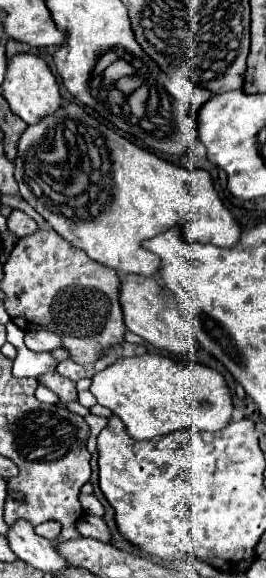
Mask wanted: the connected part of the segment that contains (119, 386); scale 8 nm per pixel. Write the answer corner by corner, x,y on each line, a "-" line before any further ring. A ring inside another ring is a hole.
159,354
117,360
93,376
91,392
101,406
125,422
127,432
137,440
163,436
181,428
217,432
229,424
233,412
229,388
217,370
191,366

